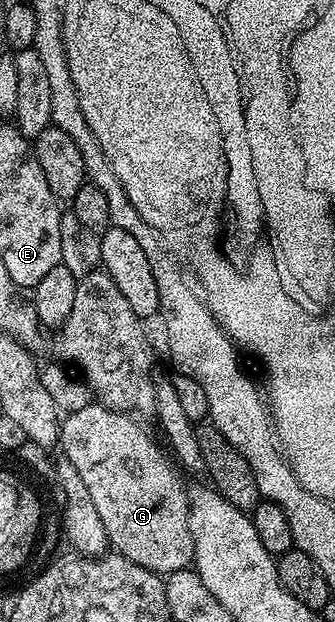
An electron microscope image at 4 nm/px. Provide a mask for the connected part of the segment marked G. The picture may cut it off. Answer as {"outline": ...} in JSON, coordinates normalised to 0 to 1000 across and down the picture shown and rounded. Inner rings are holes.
{"outline":[[[272,645],[251,658],[227,658],[227,664],[197,667],[182,675],[179,725],[227,748],[242,772],[263,785],[310,841],[325,878],[349,891],[382,895],[382,902],[406,902],[406,908],[430,908],[430,915],[493,928],[516,918],[558,916],[579,902],[567,797],[558,785],[543,785],[543,770],[519,759],[522,746],[487,714],[472,714],[457,696],[412,674],[421,672],[370,661],[337,661],[290,645]]]}

